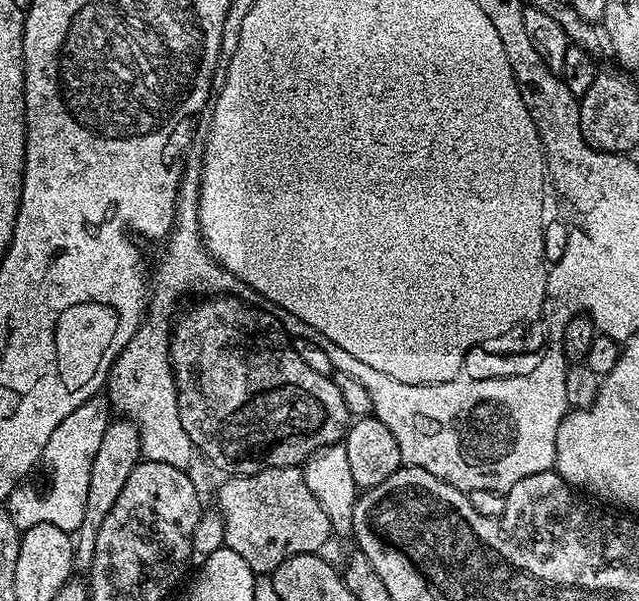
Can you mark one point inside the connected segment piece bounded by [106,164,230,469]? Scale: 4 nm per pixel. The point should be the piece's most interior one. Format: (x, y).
(140, 384)

